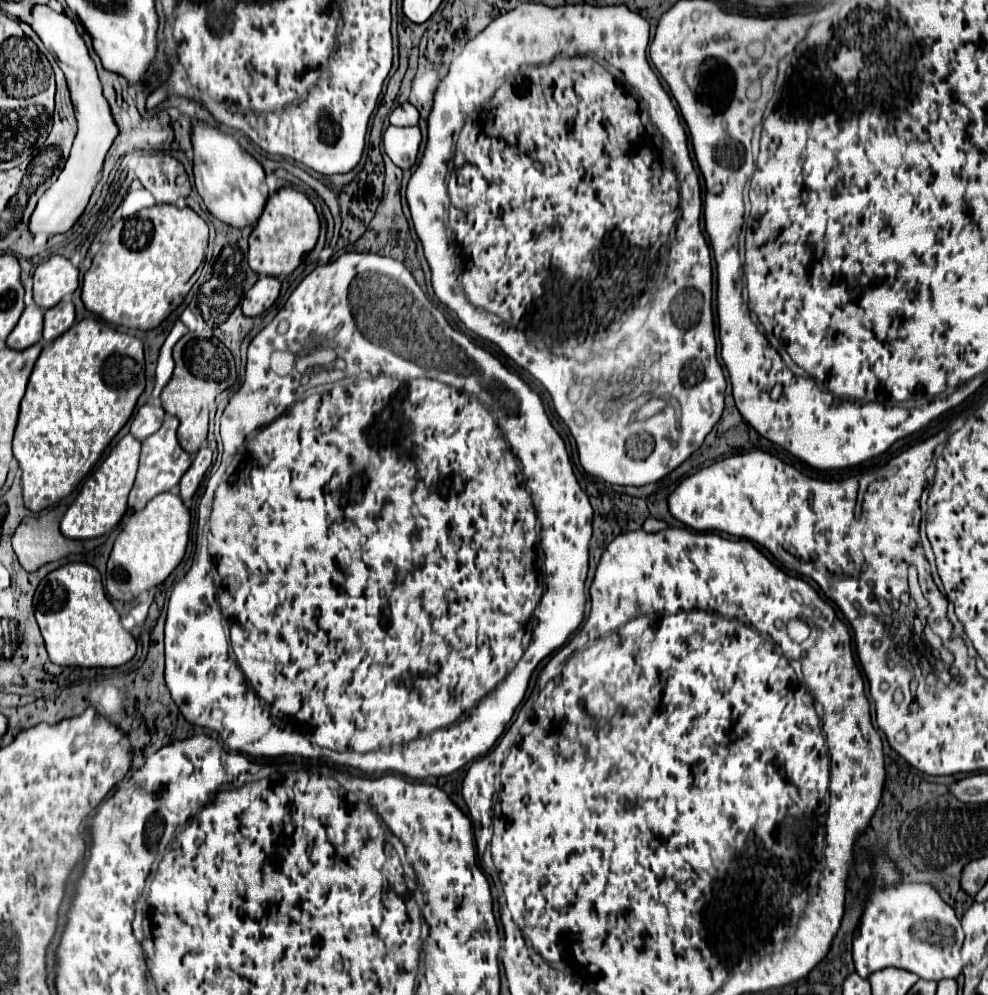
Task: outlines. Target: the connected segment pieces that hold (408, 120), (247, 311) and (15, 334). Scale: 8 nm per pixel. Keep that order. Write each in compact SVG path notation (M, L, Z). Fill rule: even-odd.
M403 103L391 113L391 125L407 127L407 125L417 125L417 121L419 121L419 111L411 103Z
M263 277L259 279L249 293L243 299L243 315L245 317L257 317L263 311L267 311L279 297L281 283L275 277Z
M37 305L25 307L19 323L7 337L7 347L23 351L35 343L39 343L43 337L43 313L39 311Z

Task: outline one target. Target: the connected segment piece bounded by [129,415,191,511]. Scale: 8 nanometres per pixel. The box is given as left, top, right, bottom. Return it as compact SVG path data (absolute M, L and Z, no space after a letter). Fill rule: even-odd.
M167 415L163 421L163 427L153 433L151 437L147 437L143 441L143 449L141 449L141 461L139 461L139 471L137 471L137 479L135 485L129 493L129 509L131 511L141 511L149 499L153 499L159 493L169 491L171 487L175 487L179 483L179 479L183 477L183 473L189 469L191 465L191 457L189 453L183 451L183 447L177 441L177 419Z

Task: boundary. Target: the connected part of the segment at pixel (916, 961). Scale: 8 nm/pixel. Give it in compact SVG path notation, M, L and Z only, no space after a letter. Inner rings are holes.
M885 856L873 860L873 887L869 893L867 909L859 921L853 939L853 961L857 973L867 979L873 971L885 967L901 967L917 973L921 979L955 979L961 973L963 961L959 949L963 945L963 929L955 911L939 897L927 883L903 883L899 871ZM921 921L945 921L945 927L913 927Z

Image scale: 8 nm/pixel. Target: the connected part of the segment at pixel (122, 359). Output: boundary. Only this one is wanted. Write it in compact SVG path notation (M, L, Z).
M83 319L65 335L43 347L31 373L27 393L21 401L19 423L13 439L13 455L23 471L23 501L29 511L39 513L41 509L61 501L89 471L93 471L111 439L131 417L143 389L145 361L141 339L119 333L101 319Z

